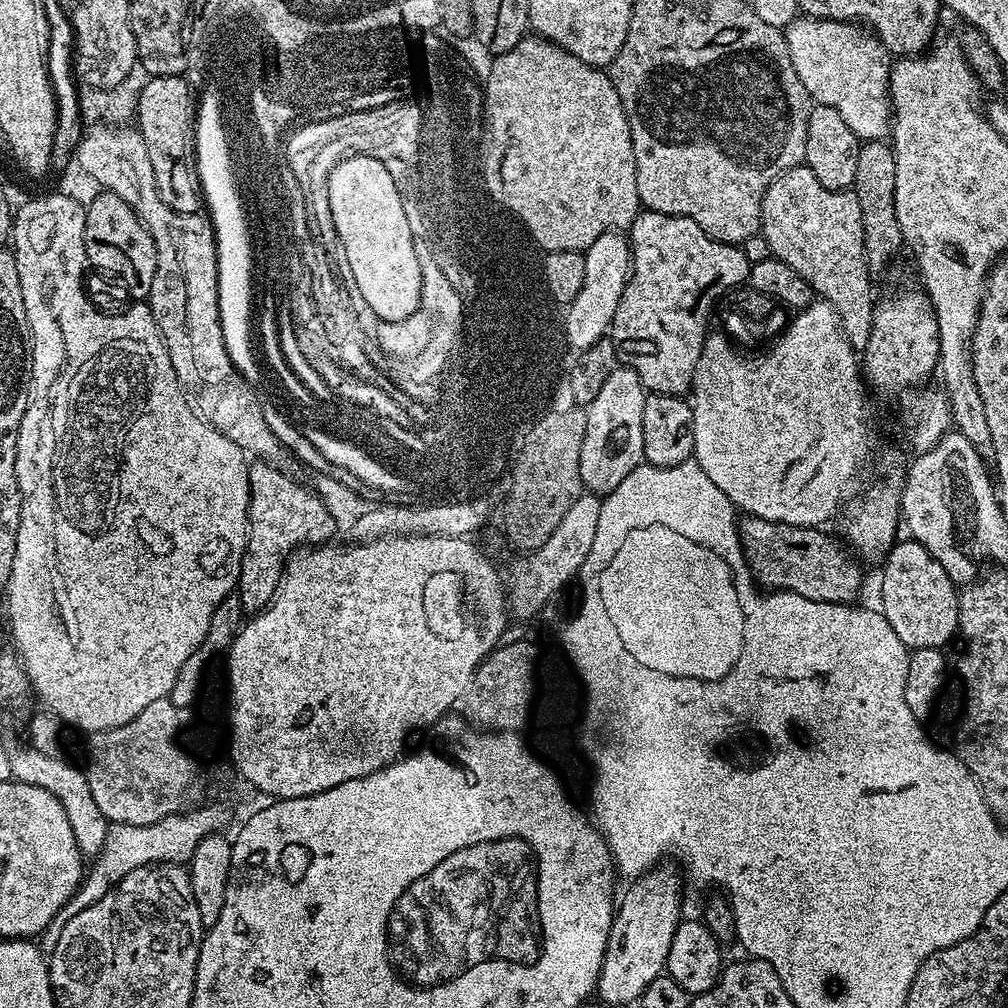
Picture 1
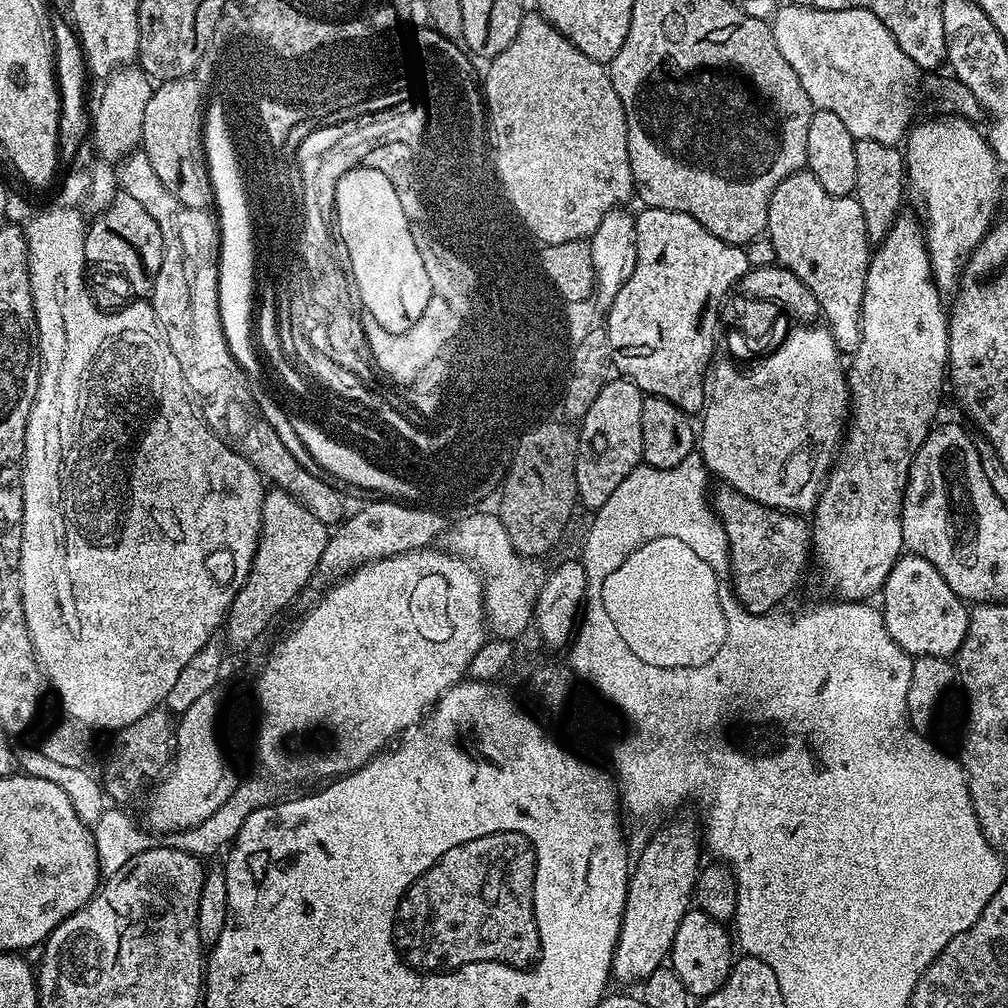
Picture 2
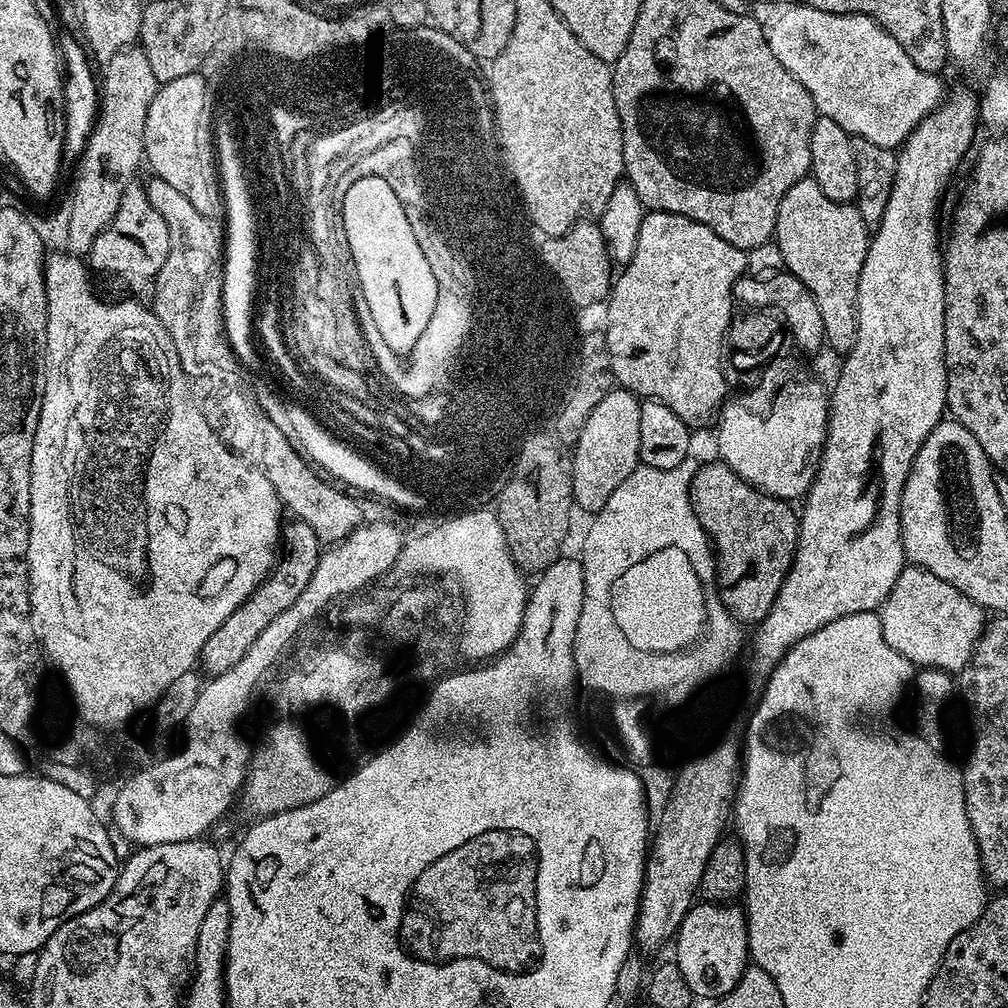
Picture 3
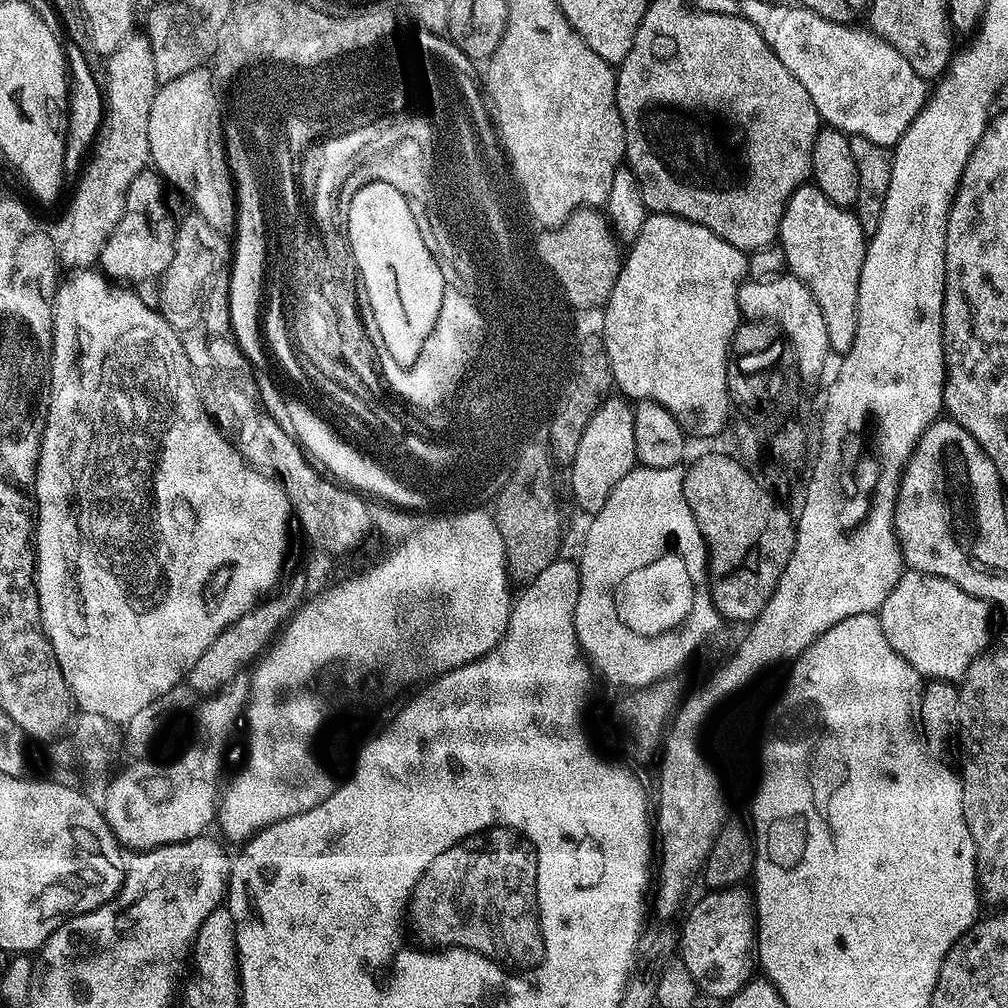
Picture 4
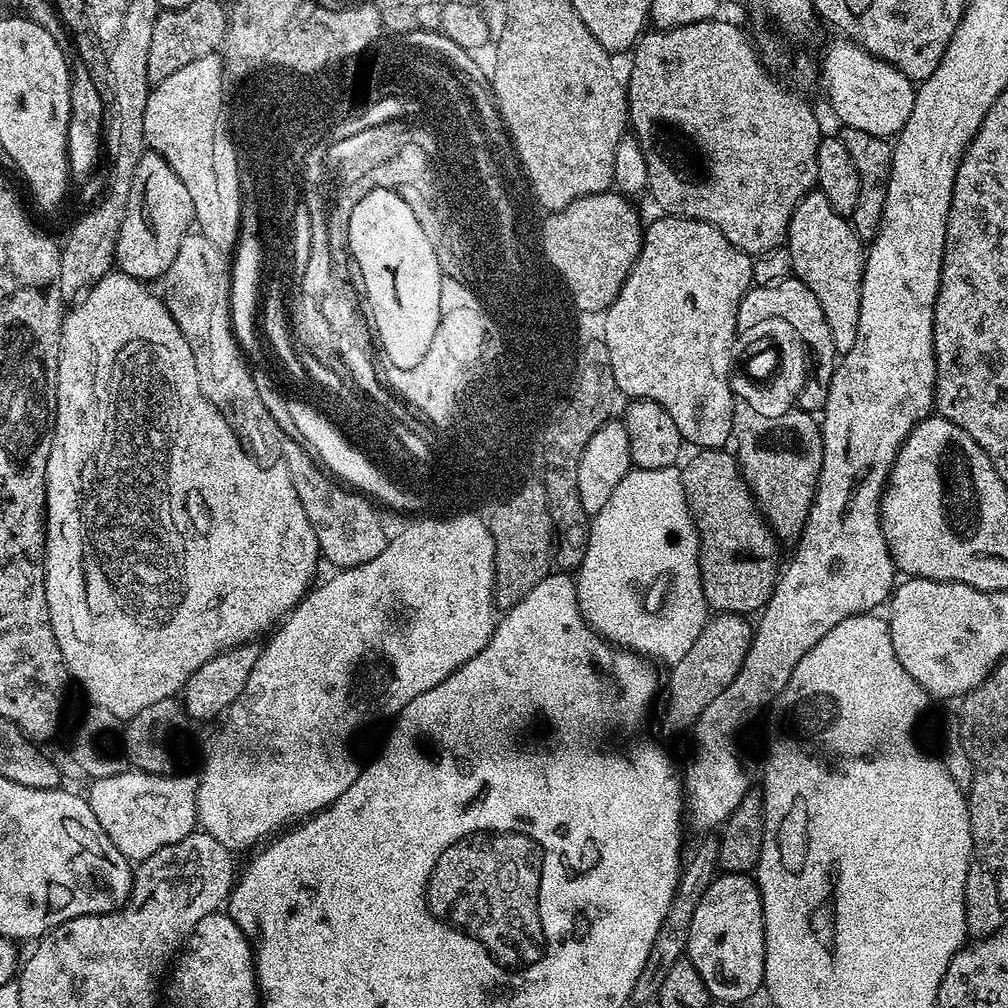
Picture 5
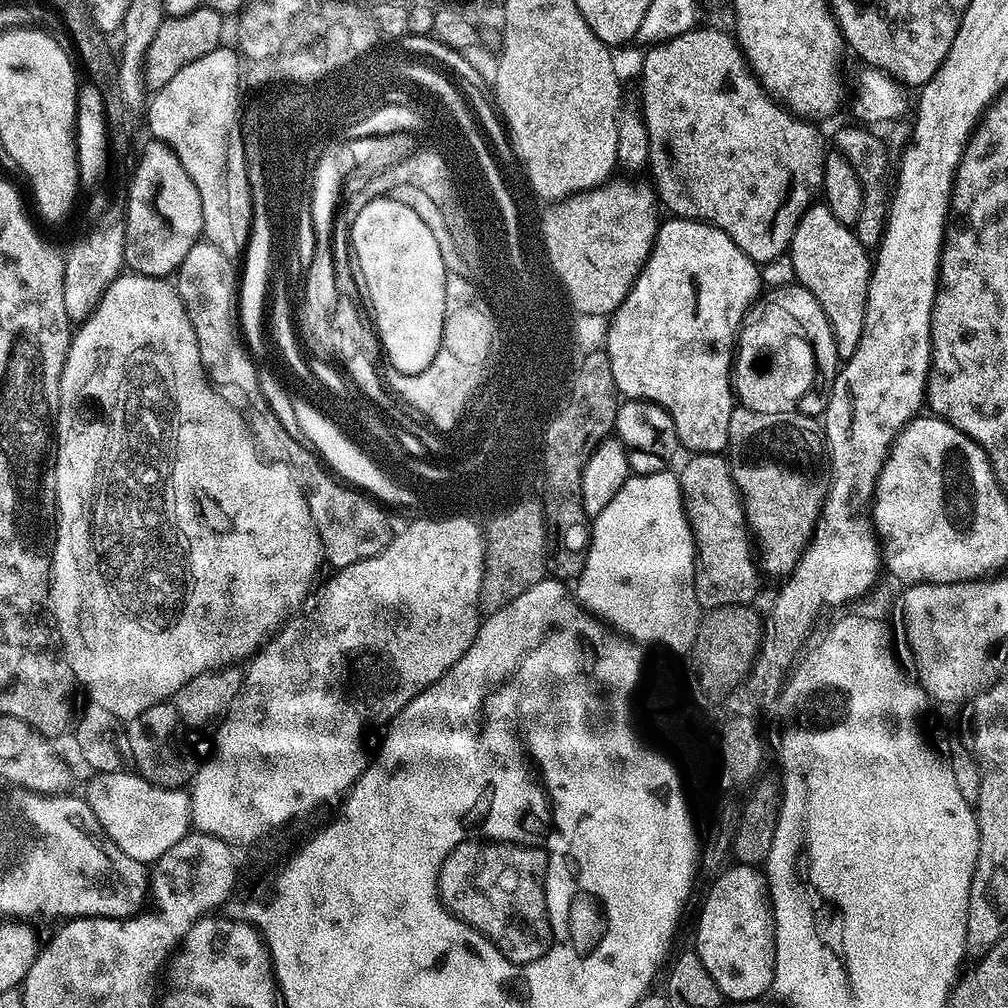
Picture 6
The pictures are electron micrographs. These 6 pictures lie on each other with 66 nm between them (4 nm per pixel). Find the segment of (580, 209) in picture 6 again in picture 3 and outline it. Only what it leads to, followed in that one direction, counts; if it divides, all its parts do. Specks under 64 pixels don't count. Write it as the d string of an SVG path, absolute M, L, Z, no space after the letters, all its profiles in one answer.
M588 218L581 219L553 240L550 246L544 247L544 258L560 276L567 303L576 308L603 301L614 283L612 255L608 253L599 223L592 221L591 224L590 221Z

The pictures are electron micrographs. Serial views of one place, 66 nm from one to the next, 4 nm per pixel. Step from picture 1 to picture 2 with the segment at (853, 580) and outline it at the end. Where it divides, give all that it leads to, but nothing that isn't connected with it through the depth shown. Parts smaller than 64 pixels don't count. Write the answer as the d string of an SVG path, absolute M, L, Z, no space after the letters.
M727 486L714 496L716 515L720 517L728 539L730 583L747 612L762 616L771 612L800 584L808 560L813 559L812 530L807 519L778 508L762 506Z

